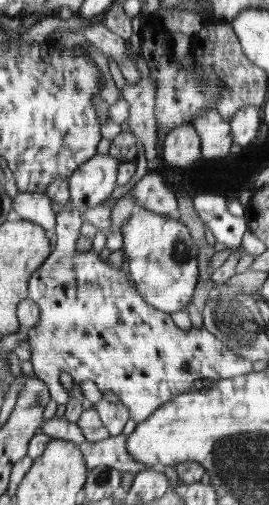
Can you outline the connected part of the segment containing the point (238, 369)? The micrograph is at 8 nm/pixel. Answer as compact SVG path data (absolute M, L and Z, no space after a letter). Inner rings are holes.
M64 209L55 214L55 250L45 259L45 263L35 271L28 282L28 297L39 305L39 321L26 330L27 343L31 348L31 363L35 376L43 379L49 387L50 396L57 405L83 401L84 395L79 384L83 380L93 380L101 393L112 392L129 410L129 418L136 423L143 422L168 400L192 390L193 382L199 379L219 381L231 379L252 372L252 363L245 357L225 348L205 328L182 330L175 325L170 314L147 304L137 292L135 281L127 276L124 269L117 269L100 256L94 249L77 251L76 242L83 226L82 212ZM66 372L73 377L73 387L65 388L60 376Z

